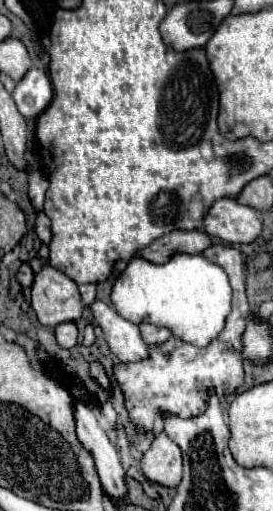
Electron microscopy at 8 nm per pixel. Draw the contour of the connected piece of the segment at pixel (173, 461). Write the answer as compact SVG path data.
M159 432L141 458L141 470L151 482L161 486L177 486L181 480L179 446L165 432Z

